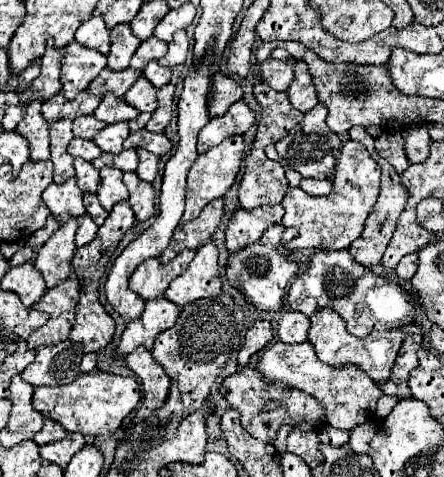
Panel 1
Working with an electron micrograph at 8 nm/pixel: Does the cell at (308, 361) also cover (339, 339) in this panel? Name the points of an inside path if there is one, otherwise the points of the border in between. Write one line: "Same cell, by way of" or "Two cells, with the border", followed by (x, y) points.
Two cells, with the border (308, 341), (312, 343), (318, 358), (324, 364), (329, 364), (337, 369), (353, 364), (377, 383)

